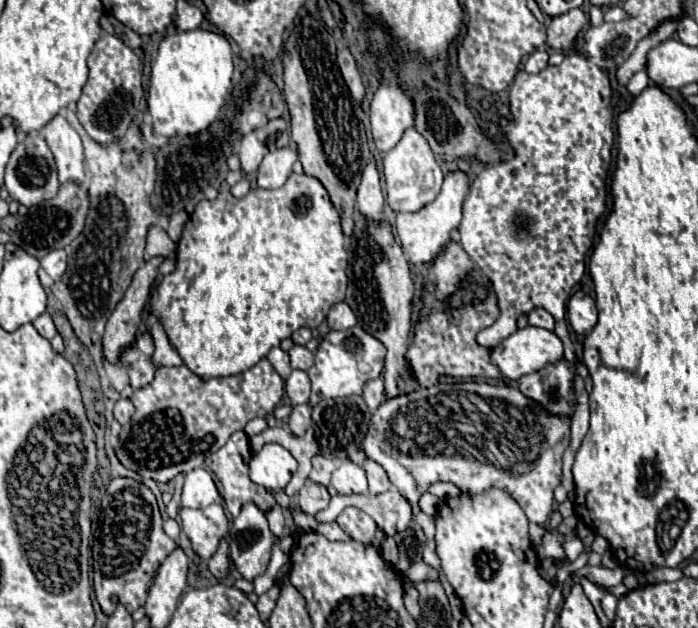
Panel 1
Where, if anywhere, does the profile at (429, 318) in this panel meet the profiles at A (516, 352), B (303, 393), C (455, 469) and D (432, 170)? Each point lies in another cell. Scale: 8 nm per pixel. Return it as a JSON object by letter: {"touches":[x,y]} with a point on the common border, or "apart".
{"A":{"touches":[499,369]},"B":"apart","C":{"touches":[490,381]},"D":"apart"}

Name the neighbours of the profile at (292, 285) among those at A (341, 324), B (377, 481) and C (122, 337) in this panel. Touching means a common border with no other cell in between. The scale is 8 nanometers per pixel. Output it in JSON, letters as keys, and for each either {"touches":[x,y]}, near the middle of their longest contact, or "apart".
{"A":{"touches":[331,307]},"B":"apart","C":{"touches":[150,294]}}

